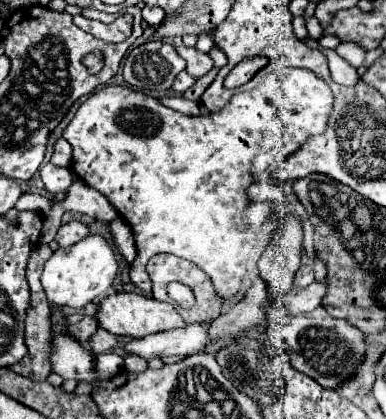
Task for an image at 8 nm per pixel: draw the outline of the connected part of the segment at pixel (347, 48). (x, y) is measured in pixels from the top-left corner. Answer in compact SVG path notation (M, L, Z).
M341 42L341 44L335 48L335 52L337 52L341 58L349 60L355 68L359 68L359 64L363 64L365 54L367 54L367 50L365 50L363 46L355 44L355 42Z

